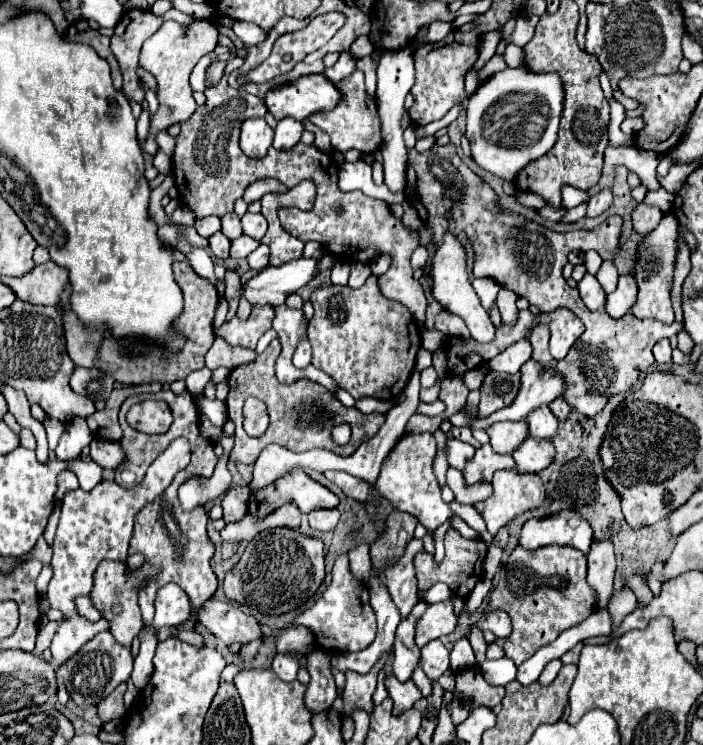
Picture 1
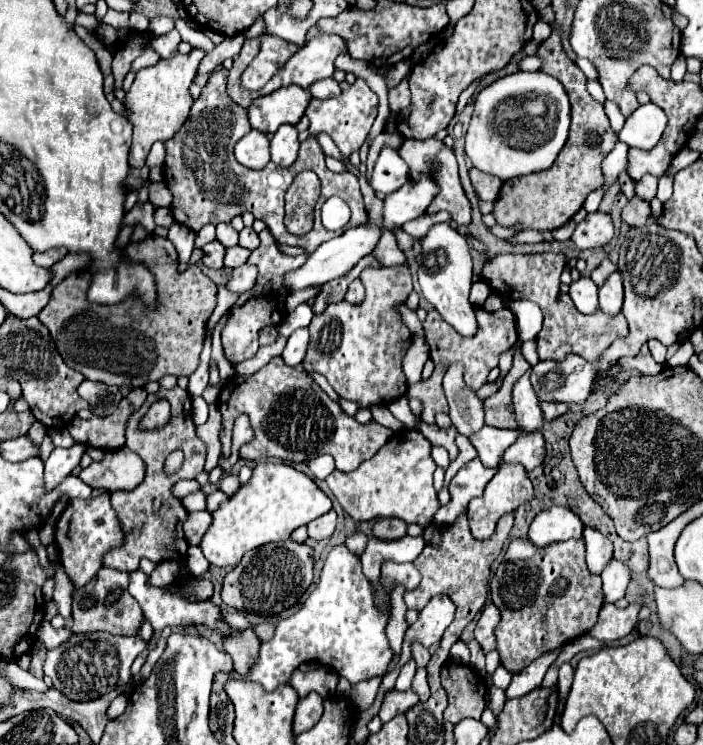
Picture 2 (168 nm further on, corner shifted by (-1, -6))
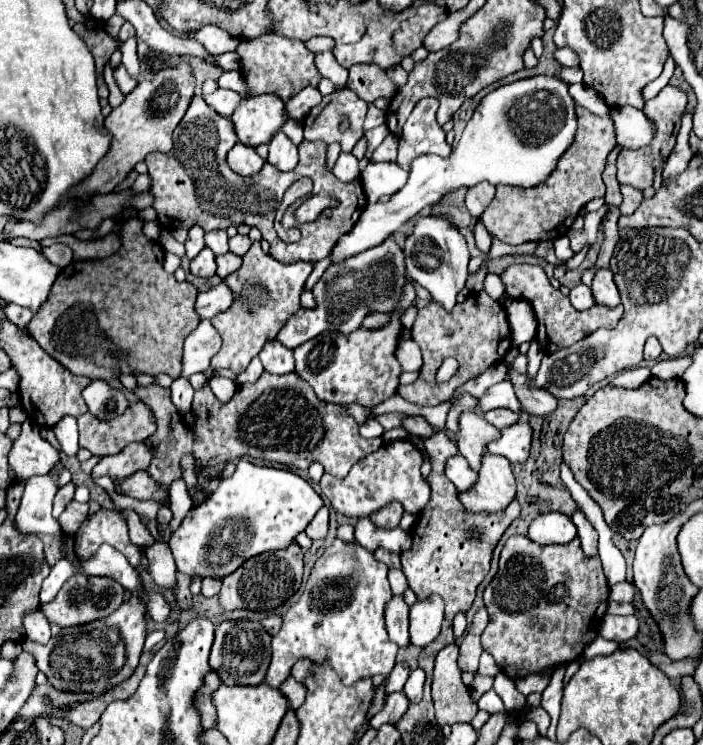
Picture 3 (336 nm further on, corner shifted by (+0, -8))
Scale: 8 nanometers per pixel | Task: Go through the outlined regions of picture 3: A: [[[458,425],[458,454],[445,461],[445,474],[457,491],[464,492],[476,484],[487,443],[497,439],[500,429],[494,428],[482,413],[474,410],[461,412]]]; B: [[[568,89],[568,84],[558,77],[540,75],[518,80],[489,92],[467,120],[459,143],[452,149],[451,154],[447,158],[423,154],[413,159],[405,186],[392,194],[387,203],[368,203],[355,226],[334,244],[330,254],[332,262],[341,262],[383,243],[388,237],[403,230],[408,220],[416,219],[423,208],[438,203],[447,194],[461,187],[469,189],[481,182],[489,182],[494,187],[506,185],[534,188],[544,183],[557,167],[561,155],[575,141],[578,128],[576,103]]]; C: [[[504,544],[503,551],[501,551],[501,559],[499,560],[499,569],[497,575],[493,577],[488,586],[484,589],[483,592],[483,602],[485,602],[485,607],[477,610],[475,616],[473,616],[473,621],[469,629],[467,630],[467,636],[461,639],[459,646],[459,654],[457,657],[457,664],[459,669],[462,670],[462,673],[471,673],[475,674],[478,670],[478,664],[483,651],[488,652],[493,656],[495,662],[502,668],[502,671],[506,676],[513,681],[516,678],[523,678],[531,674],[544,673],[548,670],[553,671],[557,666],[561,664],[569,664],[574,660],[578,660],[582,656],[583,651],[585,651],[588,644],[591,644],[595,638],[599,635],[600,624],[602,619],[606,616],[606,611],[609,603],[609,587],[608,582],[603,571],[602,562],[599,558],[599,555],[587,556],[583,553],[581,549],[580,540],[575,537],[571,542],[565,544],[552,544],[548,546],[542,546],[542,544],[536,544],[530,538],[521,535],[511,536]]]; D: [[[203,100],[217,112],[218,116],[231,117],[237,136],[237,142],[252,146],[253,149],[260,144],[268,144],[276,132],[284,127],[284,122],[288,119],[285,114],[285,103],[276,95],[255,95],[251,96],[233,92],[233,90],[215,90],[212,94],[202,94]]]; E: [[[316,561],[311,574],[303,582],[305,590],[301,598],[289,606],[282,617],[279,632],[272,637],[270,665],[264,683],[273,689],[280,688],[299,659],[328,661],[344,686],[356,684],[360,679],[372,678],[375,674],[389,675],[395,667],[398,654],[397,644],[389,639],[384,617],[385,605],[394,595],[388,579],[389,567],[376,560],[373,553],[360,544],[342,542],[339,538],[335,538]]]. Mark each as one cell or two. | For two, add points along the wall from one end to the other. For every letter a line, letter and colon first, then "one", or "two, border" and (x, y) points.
A: two, border (458, 453), (467, 463), (476, 472)
B: one
C: two, border (484, 608), (488, 615), (488, 622), (480, 634), (480, 643), (483, 650)
D: two, border (244, 96), (237, 106), (230, 116)
E: one

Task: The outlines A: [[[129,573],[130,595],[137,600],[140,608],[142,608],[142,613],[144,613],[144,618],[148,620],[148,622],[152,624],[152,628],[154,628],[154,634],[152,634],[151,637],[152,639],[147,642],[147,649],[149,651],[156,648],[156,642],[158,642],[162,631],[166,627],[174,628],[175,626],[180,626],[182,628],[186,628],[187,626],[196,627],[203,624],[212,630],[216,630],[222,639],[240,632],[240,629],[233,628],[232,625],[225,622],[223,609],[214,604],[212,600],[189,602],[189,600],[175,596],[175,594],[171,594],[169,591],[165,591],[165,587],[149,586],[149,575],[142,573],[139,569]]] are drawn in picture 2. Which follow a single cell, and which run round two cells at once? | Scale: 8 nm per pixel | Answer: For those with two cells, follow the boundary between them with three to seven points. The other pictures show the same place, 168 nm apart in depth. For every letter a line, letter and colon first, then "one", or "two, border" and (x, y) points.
A: one

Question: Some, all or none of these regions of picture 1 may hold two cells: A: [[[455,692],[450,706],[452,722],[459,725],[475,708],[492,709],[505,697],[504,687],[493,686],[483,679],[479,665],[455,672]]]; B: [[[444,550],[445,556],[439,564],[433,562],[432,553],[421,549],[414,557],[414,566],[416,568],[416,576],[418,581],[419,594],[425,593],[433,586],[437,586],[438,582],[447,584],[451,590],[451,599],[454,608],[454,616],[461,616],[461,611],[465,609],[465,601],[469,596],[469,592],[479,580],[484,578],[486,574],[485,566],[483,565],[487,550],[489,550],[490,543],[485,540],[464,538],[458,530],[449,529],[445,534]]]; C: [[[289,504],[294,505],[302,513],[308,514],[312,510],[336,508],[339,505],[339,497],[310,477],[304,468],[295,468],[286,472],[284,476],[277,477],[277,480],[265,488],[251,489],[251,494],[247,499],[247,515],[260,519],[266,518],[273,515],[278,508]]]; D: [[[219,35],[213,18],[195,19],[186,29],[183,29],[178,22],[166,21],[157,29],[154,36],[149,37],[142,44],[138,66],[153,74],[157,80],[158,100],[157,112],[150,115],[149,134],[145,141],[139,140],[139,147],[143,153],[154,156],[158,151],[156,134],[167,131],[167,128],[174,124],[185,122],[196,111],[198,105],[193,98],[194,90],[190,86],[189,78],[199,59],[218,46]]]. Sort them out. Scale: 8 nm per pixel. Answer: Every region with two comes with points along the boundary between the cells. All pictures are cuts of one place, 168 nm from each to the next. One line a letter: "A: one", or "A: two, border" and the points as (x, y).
A: one
B: one
C: one
D: one

